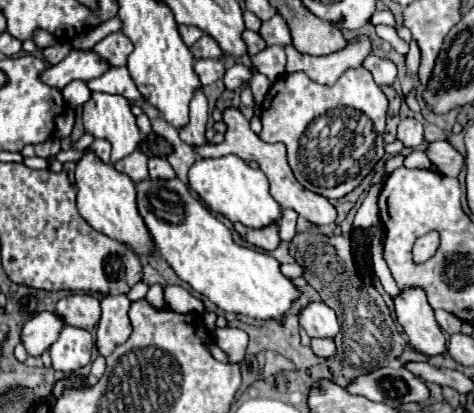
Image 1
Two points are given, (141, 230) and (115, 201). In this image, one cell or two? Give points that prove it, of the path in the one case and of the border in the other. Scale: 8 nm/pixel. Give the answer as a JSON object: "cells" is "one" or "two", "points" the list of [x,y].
{"cells":"one","points":[[117,201]]}

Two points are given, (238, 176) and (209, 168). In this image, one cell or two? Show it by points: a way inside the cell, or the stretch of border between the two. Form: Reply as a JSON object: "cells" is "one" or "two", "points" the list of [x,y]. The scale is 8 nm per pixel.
{"cells":"one","points":[[238,180]]}

